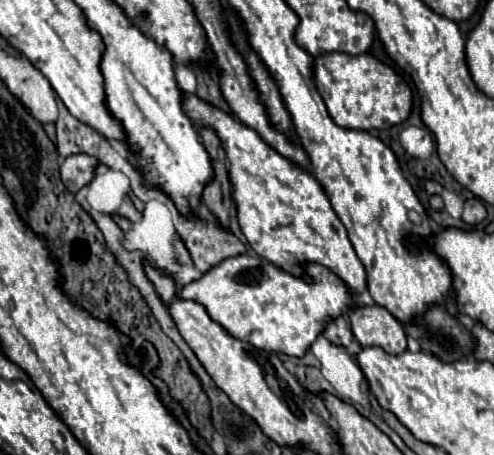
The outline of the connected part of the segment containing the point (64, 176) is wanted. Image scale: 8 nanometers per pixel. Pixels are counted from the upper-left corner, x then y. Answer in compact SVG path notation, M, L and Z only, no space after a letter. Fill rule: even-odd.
M69 155L63 159L59 173L67 191L75 195L79 189L83 189L93 179L93 169L97 163L99 161L89 155Z

